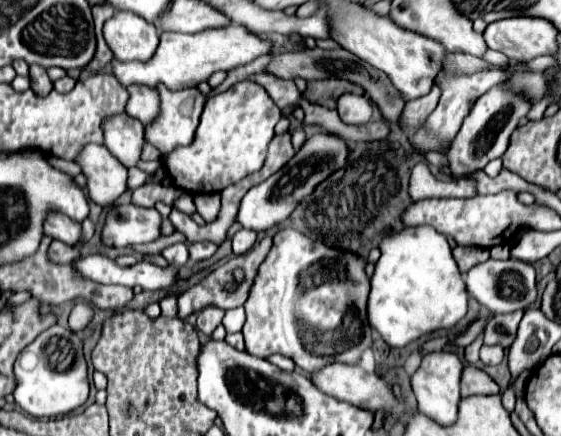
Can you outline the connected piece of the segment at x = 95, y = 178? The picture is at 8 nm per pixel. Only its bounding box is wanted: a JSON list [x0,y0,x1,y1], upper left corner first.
[77,144,129,206]

